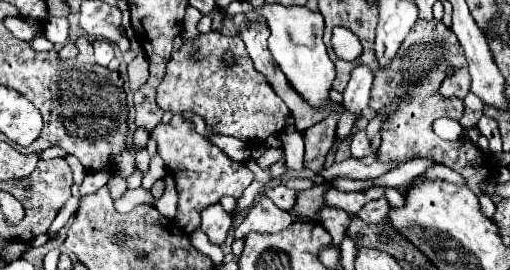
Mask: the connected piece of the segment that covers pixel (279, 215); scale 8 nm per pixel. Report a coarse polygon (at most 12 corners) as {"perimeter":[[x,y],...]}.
{"perimeter":[[267,196],[251,206],[235,228],[235,238],[249,232],[281,232],[289,212]]}

